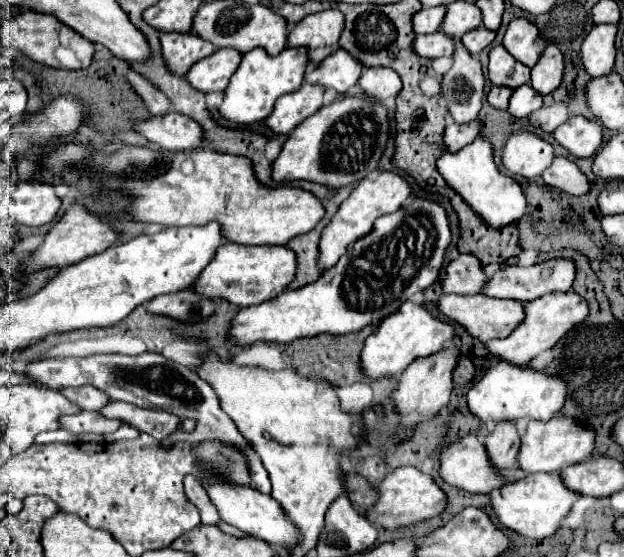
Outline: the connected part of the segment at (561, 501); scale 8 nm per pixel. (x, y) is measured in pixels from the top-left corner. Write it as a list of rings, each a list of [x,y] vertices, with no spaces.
[[[536,472],[526,474],[522,480],[506,484],[502,488],[496,488],[490,492],[490,506],[498,514],[498,520],[510,528],[516,530],[528,538],[546,538],[552,536],[566,516],[570,514],[574,502],[580,498],[574,490],[568,490],[564,484],[560,472]]]

